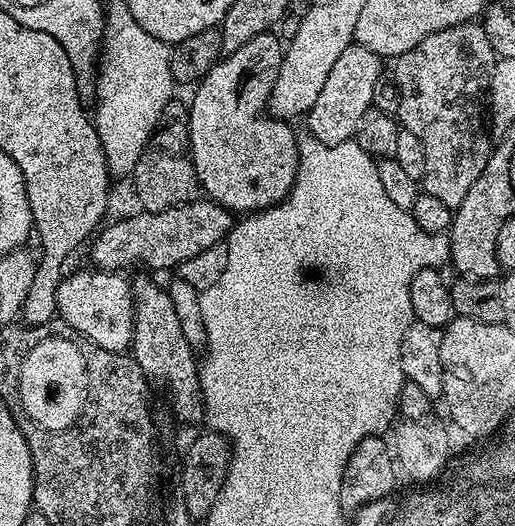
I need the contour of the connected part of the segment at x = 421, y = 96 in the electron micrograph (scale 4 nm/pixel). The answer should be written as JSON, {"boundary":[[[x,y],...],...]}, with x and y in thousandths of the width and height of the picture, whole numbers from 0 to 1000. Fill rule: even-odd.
{"boundary":[[[918,40],[891,44],[831,67],[804,93],[796,93],[767,114],[765,144],[777,177],[773,232],[783,247],[804,253],[804,260],[819,268],[819,283],[827,283],[827,329],[819,342],[821,369],[850,375],[850,382],[880,397],[897,390],[915,356],[944,321],[946,306],[959,285],[959,266],[955,268],[948,259],[951,241],[942,219],[934,211],[909,207],[913,203],[909,196],[917,188],[909,184],[909,177],[917,177],[920,165],[940,162],[948,133],[953,133],[965,112],[963,97],[951,86],[951,70],[944,70],[938,49],[930,42]]]}

